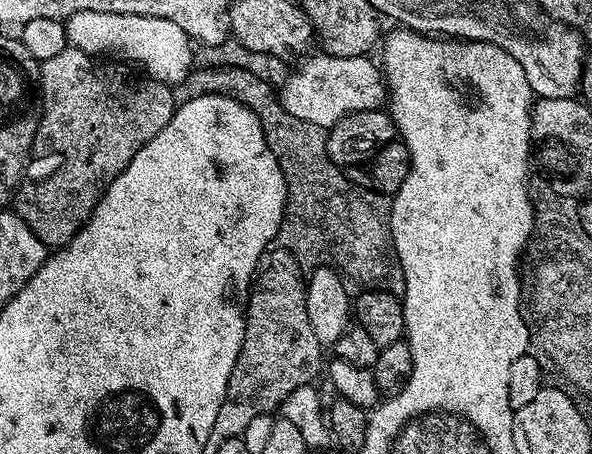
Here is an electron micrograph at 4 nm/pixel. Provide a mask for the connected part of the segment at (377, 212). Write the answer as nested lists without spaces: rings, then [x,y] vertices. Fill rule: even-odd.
[[[196,67],[182,82],[172,87],[172,96],[178,105],[203,95],[228,95],[239,103],[245,103],[262,125],[268,143],[266,147],[273,151],[286,177],[286,189],[292,187],[292,211],[296,211],[296,215],[304,215],[304,219],[308,219],[308,227],[312,227],[316,235],[324,235],[324,239],[328,239],[332,255],[336,255],[336,259],[340,259],[356,279],[368,279],[365,288],[403,292],[404,274],[392,243],[392,230],[388,228],[389,196],[378,191],[372,195],[368,195],[368,191],[356,191],[348,179],[340,179],[340,171],[336,171],[338,163],[324,159],[328,139],[320,139],[320,135],[325,128],[290,117],[277,101],[274,87],[268,83],[267,78],[255,76],[246,69]]]

